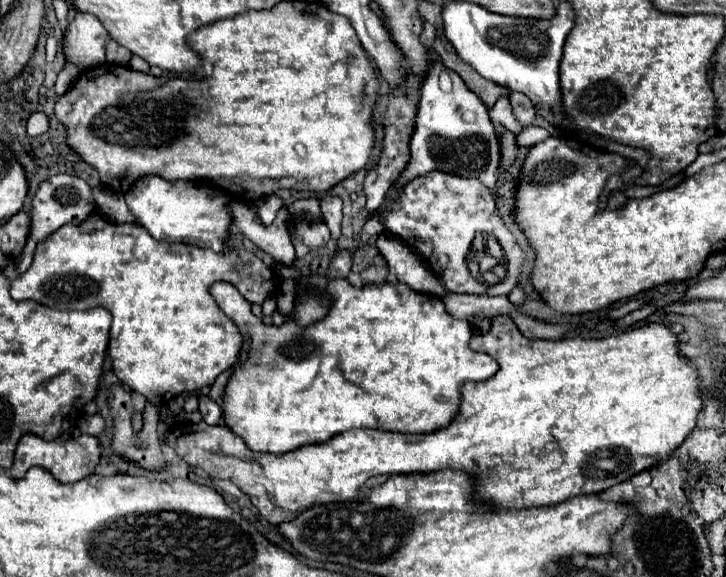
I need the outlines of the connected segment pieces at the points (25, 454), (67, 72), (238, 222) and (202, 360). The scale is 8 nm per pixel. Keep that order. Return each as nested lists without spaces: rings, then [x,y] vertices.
[[[78,428],[64,432],[60,438],[52,440],[52,442],[40,440],[38,436],[32,436],[32,434],[24,434],[20,438],[16,454],[14,454],[12,478],[20,480],[32,466],[40,466],[40,468],[52,472],[52,476],[58,482],[72,484],[72,482],[78,482],[84,476],[92,474],[92,470],[96,468],[98,462],[100,462],[100,442],[98,442],[98,438],[94,438],[90,434],[80,434]]]
[[[64,64],[64,68],[62,68],[62,72],[58,74],[58,80],[56,80],[56,86],[54,86],[54,92],[58,94],[58,96],[62,96],[68,88],[70,88],[70,84],[76,80],[76,76],[78,76],[78,70],[72,66],[72,64]]]
[[[232,202],[230,212],[234,216],[234,226],[238,226],[246,238],[250,238],[264,252],[268,252],[274,260],[286,266],[290,266],[296,260],[296,252],[290,242],[290,232],[288,232],[290,214],[286,208],[278,210],[276,220],[270,226],[264,226],[256,218],[256,214],[240,202]]]
[[[94,212],[80,226],[66,224],[38,242],[32,266],[12,282],[10,296],[14,300],[34,300],[54,310],[106,308],[112,314],[108,356],[116,378],[146,396],[150,404],[164,406],[172,396],[212,386],[216,376],[238,360],[242,336],[228,316],[220,316],[220,308],[210,294],[210,286],[220,280],[236,286],[252,304],[262,304],[278,286],[274,272],[250,252],[228,246],[224,252],[216,254],[190,244],[158,242],[138,224],[112,224],[102,218],[100,212]]]

